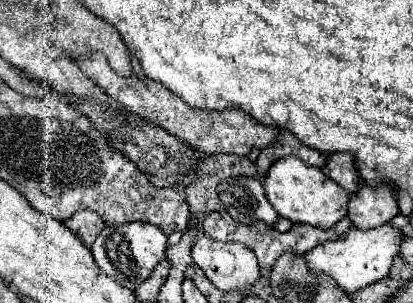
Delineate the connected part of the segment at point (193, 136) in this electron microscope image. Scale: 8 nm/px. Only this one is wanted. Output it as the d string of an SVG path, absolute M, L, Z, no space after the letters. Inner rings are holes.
M84 54L84 56L76 56L76 64L80 66L80 70L94 80L96 86L100 86L110 98L114 98L122 108L128 108L130 112L138 114L140 118L144 118L146 122L152 122L154 126L164 128L166 132L174 134L178 140L186 142L188 146L192 146L194 150L204 152L206 156L212 154L248 154L254 146L264 148L268 144L272 144L276 140L278 128L274 126L264 126L260 124L256 118L252 118L250 114L246 114L244 110L200 110L200 108L190 108L184 100L180 100L176 94L172 94L166 86L162 86L156 80L142 80L138 76L120 76L116 74L104 54Z

